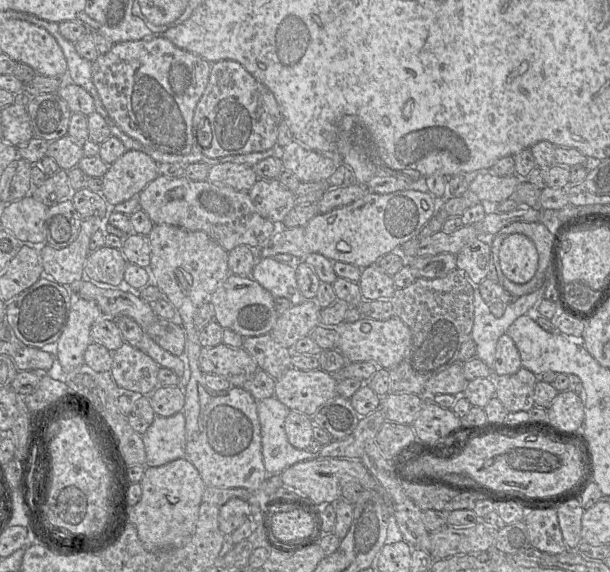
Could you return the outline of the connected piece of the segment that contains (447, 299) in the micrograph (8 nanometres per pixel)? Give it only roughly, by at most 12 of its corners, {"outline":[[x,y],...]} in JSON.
{"outline":[[457,268],[396,289],[411,330],[391,393],[425,396],[471,338],[474,284]]}

